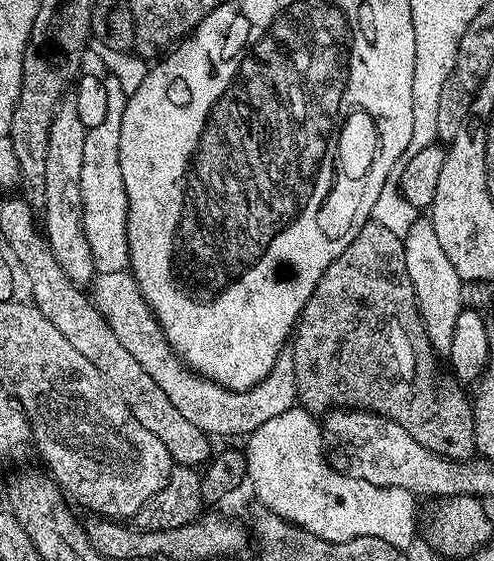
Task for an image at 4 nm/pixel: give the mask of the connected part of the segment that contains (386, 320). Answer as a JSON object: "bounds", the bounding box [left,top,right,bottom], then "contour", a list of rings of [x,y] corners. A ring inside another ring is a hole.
{"bounds":[291,220,476,461],"contour":[[[373,220],[367,221],[365,227],[361,227],[361,231],[357,231],[357,239],[353,239],[353,243],[349,243],[349,247],[345,247],[345,251],[341,251],[337,260],[329,263],[325,275],[321,275],[313,295],[309,295],[309,299],[305,303],[303,314],[299,317],[299,324],[295,326],[294,345],[295,349],[293,348],[291,354],[295,360],[295,370],[297,371],[298,404],[309,410],[310,413],[326,415],[332,409],[364,409],[401,423],[401,427],[405,427],[405,431],[409,431],[409,435],[413,435],[413,439],[417,439],[425,447],[429,447],[429,451],[448,457],[451,461],[470,461],[476,456],[475,411],[472,398],[470,396],[463,397],[462,391],[459,390],[462,388],[453,383],[450,376],[447,376],[448,378],[439,377],[439,369],[435,366],[437,354],[427,338],[427,329],[423,326],[423,316],[419,314],[419,305],[415,302],[413,283],[409,279],[409,271],[405,267],[403,238],[393,235],[393,231],[389,231],[388,228],[381,227],[381,223]]]}

